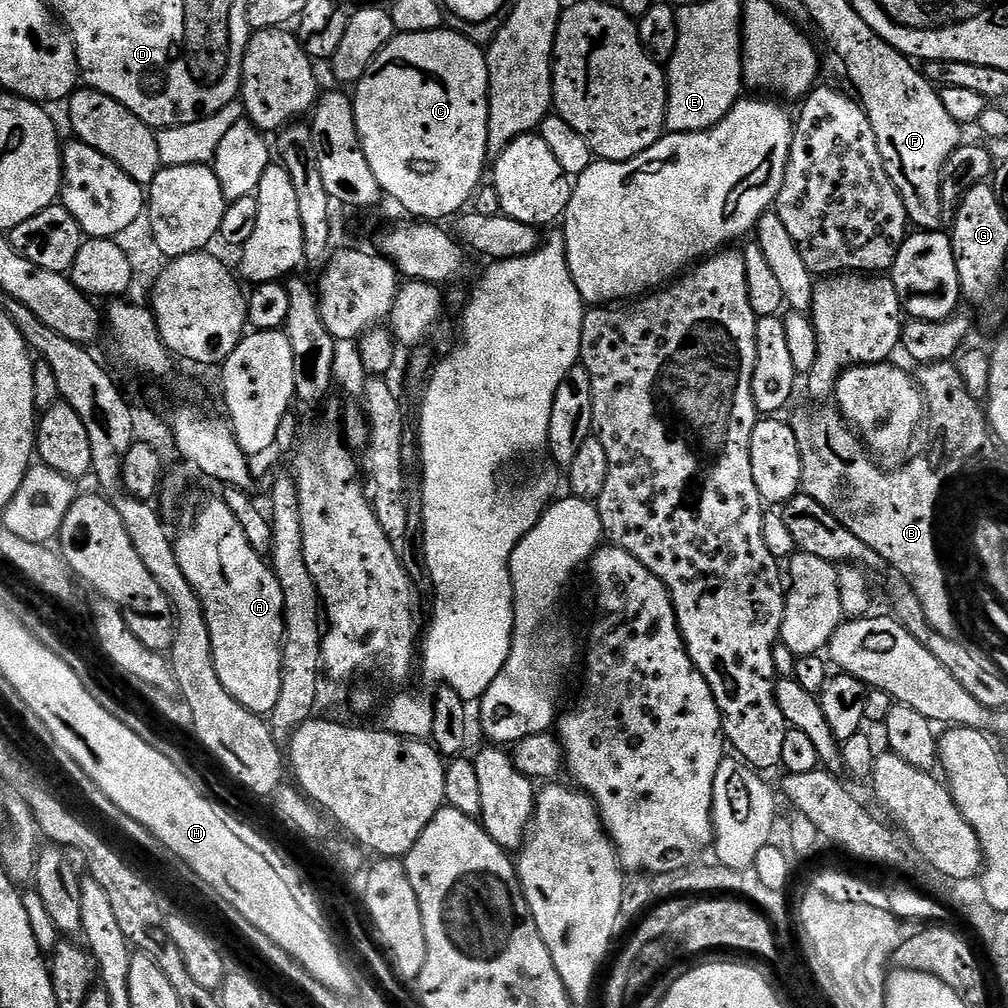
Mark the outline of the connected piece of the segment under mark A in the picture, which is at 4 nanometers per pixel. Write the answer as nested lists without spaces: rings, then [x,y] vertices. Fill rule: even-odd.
[[[215,498],[200,508],[189,528],[175,537],[178,566],[198,594],[222,686],[243,708],[264,718],[282,694],[284,599],[269,561],[254,550],[226,502]]]

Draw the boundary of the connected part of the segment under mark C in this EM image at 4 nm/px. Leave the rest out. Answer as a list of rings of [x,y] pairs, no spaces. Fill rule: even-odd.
[[[448,31],[419,32],[418,34],[401,32],[393,36],[387,46],[374,58],[374,62],[368,67],[360,83],[355,85],[352,102],[360,145],[366,154],[366,162],[370,162],[370,170],[374,170],[374,178],[378,178],[381,193],[385,197],[393,196],[412,215],[409,217],[419,218],[424,222],[444,222],[447,216],[452,218],[465,211],[485,179],[484,163],[489,163],[490,160],[488,155],[488,62],[482,48],[479,48],[474,41],[467,40],[456,32]]]

